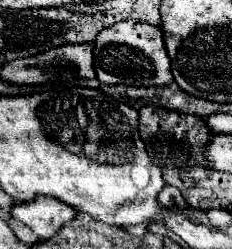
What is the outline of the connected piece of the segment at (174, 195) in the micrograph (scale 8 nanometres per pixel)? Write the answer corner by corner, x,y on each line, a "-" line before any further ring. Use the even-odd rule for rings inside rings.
165,185
165,187
161,189
161,193
157,195
157,203
163,205
163,207
173,207
173,205
177,205
177,207
181,207
181,209
187,207
187,201
183,199
181,191
179,191
177,187
171,187
171,185

